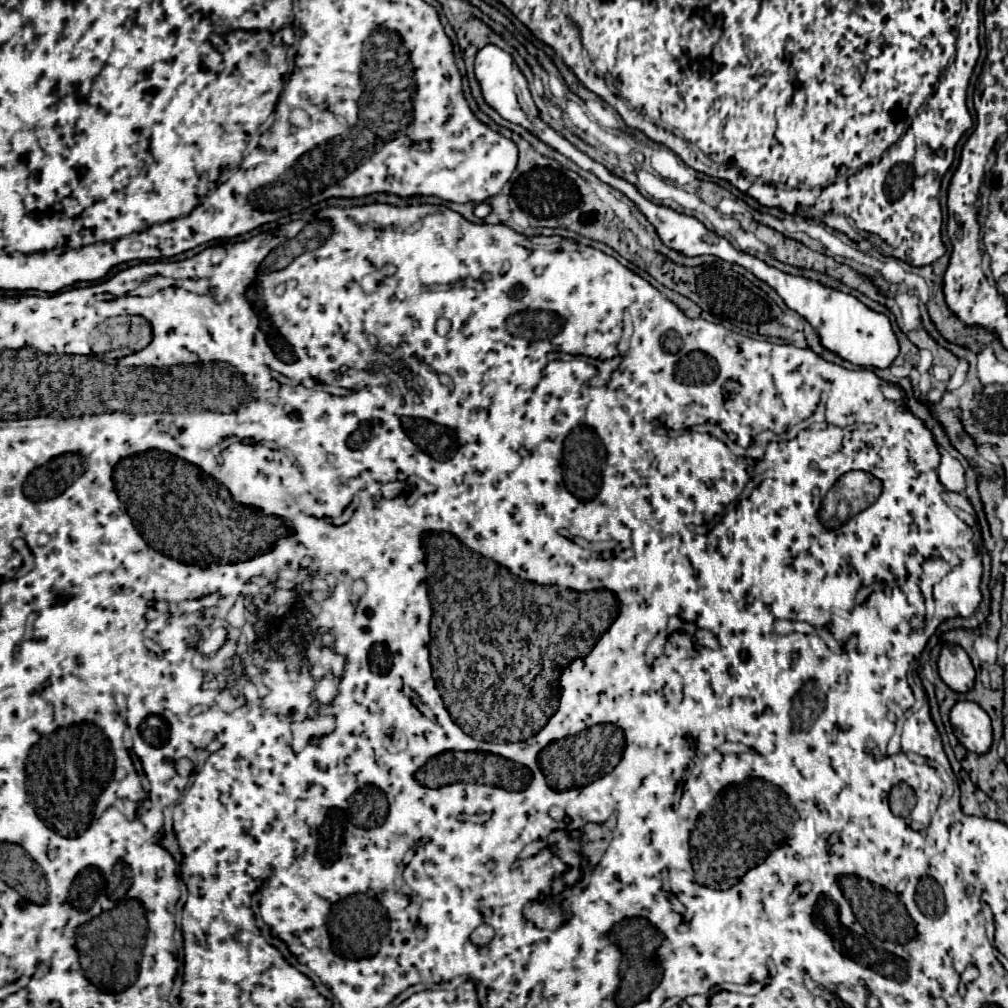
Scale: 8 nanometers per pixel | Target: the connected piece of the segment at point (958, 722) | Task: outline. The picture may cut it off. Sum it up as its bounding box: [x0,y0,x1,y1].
[950,701,992,753]

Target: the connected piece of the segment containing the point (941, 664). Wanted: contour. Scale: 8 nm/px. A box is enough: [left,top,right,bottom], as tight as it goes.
[938,645,974,693]

